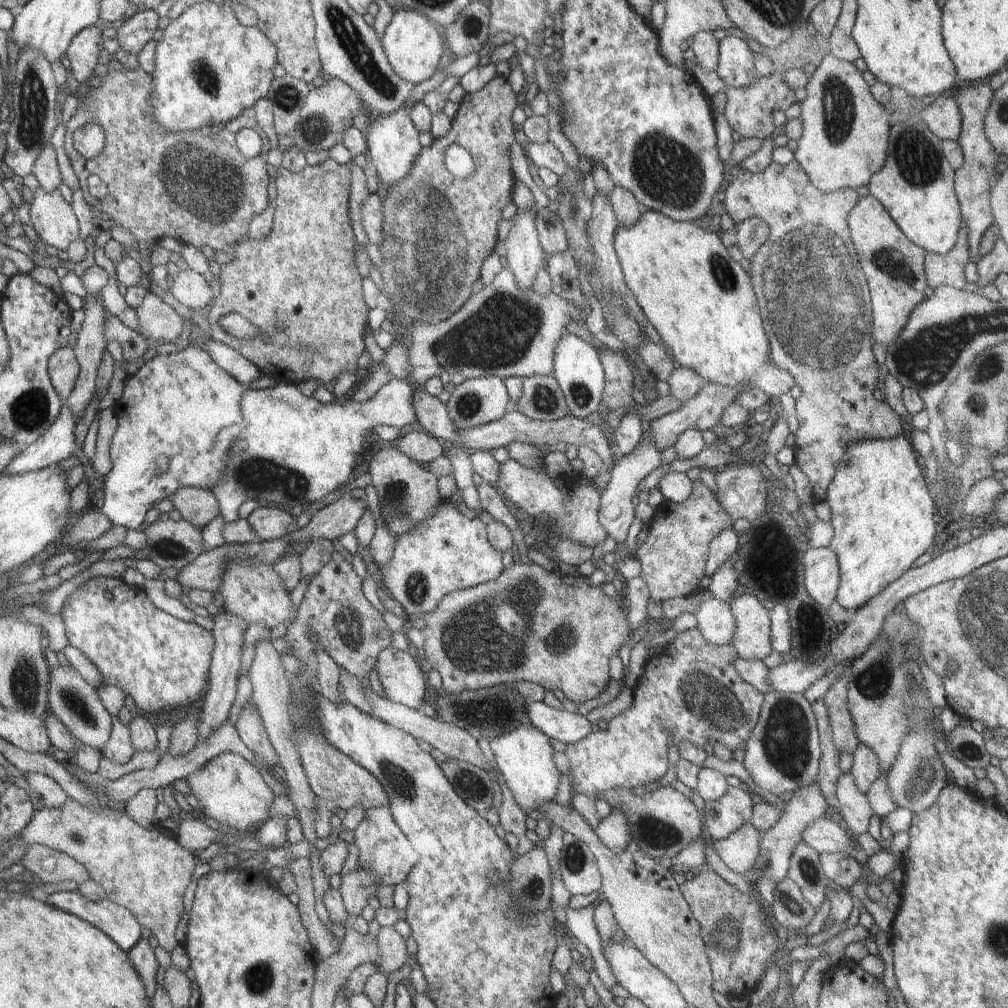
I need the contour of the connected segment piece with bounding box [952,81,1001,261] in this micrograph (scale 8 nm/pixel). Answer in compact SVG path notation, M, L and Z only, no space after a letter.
M986 81L973 83L972 86L969 85L966 88L955 88L952 95L956 98L962 117L961 131L957 141L963 152L963 163L958 170L955 170L955 193L961 208L962 225L969 230L971 260L975 261L982 235L995 222L989 196L992 187L1001 177L1001 174L996 171L999 154L988 140L984 124L985 116L993 99L993 90Z

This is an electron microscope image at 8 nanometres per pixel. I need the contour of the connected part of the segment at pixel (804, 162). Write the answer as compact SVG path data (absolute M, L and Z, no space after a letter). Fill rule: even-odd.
M828 51L824 54L820 66L811 74L805 89L807 95L801 102L803 106L799 116L803 122L803 133L797 140L795 159L808 175L810 182L823 193L846 187L856 189L868 186L872 174L882 170L886 162L887 142L891 129L888 123L888 109L873 97L871 86L853 62L836 58Z

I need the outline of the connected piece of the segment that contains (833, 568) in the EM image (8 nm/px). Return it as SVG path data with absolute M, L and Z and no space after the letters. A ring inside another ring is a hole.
M814 548L804 556L804 570L806 570L806 590L808 594L828 610L830 605L837 600L840 584L840 569L836 553L828 548Z

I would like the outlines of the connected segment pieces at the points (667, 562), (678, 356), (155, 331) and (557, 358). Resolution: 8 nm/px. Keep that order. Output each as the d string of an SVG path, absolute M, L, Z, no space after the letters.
M701 480L692 485L692 492L686 502L676 504L664 500L656 508L650 521L650 533L637 550L636 558L641 564L642 580L649 588L649 595L657 603L670 598L696 594L701 589L705 564L709 557L709 544L725 528L732 527L734 520L722 508L711 491Z
M645 209L634 226L620 225L615 230L613 247L628 288L677 366L695 370L708 383L759 388L774 401L795 385L795 378L786 369L771 363L769 342L751 277L730 257L716 233L690 221L675 221L662 213Z
M148 292L135 313L140 325L138 333L145 338L148 348L174 343L182 334L183 317L152 292Z
M567 332L558 341L553 363L552 374L562 389L570 414L579 419L585 419L592 412L596 412L604 399L605 387L605 372L599 359L599 351L588 341Z

